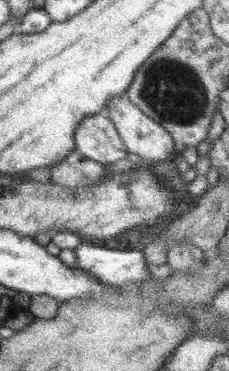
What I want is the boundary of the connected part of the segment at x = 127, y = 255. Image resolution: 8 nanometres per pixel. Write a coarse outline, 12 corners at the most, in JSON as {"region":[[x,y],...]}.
{"region":[[84,241],[77,266],[107,285],[152,276],[142,250]]}

